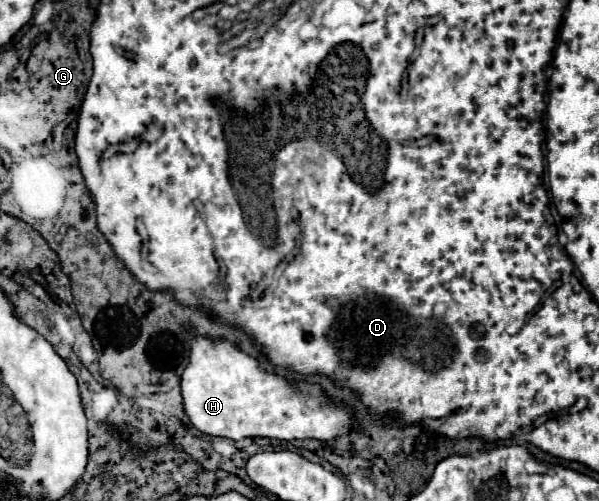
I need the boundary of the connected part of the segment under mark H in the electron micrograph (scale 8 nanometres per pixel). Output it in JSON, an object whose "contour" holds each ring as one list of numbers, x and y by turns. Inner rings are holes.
{"contour":[[193,337,191,343,193,343,191,361,189,361,189,367,181,375,181,395,183,395,185,415,189,417,195,429,207,435,219,435,219,437,229,437,229,439,271,437,271,439,285,439,285,441,307,439,307,437,327,441,351,429,353,425,351,415,335,401,329,401,319,387,307,385,307,383,289,385,283,377,275,373,265,373,263,369,259,369,259,363,253,357,247,357,229,341]]}

